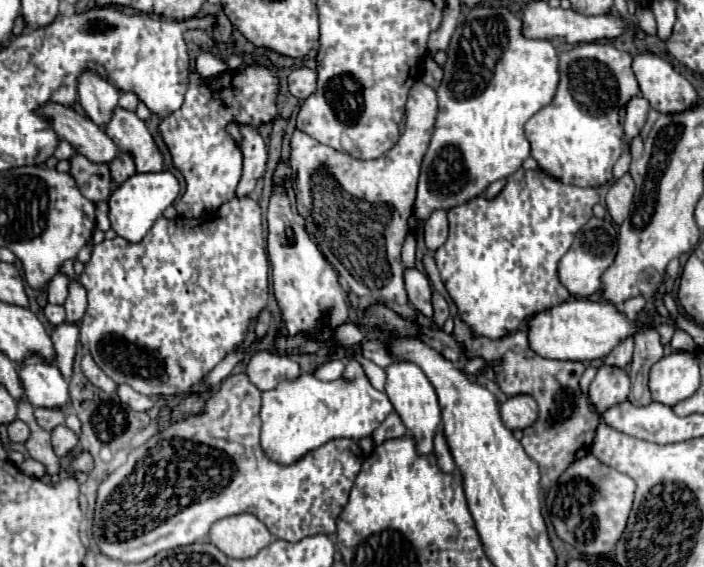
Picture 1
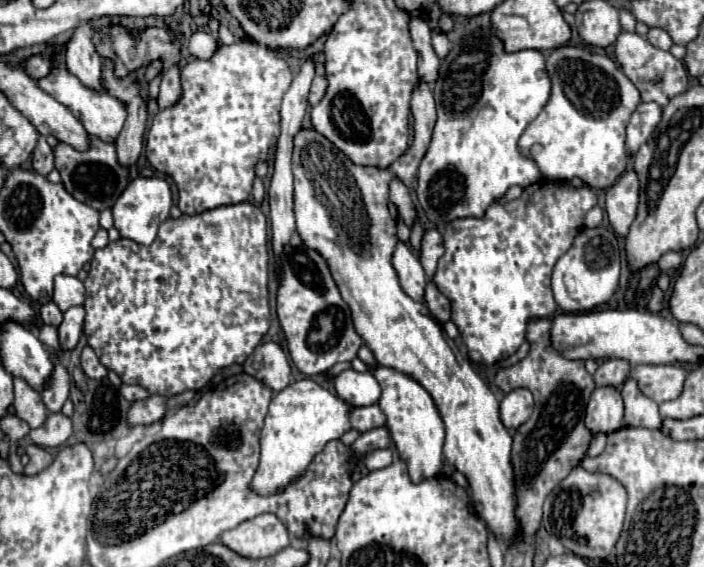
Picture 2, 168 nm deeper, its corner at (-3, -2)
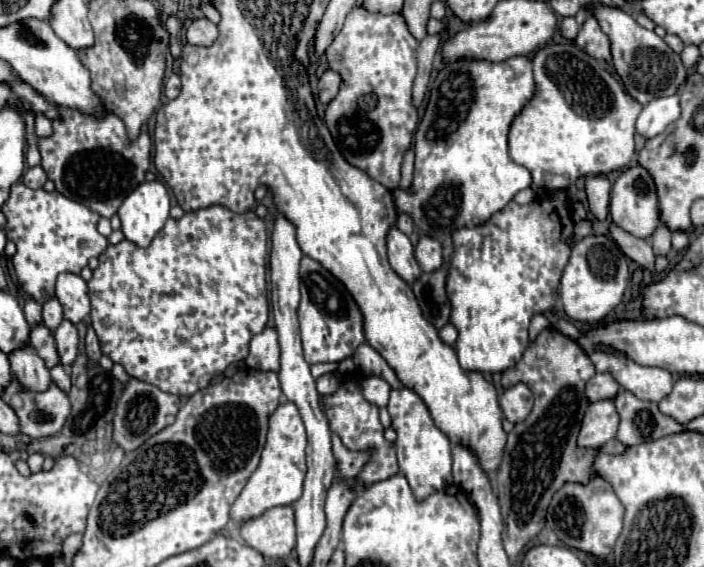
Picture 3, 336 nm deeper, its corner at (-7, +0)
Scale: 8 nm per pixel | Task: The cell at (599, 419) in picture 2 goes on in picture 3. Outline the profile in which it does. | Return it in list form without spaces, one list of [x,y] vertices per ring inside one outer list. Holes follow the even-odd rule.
[[[611,399],[591,403],[581,421],[581,431],[577,437],[579,447],[599,451],[609,439],[615,437],[617,425],[619,425],[619,415]]]

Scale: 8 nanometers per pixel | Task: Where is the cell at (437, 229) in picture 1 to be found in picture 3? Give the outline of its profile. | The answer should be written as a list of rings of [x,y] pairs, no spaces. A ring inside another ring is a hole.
[[[421,235],[417,247],[415,247],[415,259],[421,267],[421,271],[435,271],[441,267],[443,257],[441,257],[441,243],[433,237]]]

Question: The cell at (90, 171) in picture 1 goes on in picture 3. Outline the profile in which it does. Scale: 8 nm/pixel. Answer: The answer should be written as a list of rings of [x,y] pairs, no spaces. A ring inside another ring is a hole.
[[[55,105],[63,117],[53,121],[53,135],[37,141],[41,153],[41,167],[55,183],[55,191],[67,199],[87,205],[101,217],[111,219],[123,199],[145,181],[145,173],[151,161],[151,139],[147,125],[143,125],[139,137],[131,141],[127,137],[125,123],[111,111],[103,117],[79,113],[79,109],[67,109]]]

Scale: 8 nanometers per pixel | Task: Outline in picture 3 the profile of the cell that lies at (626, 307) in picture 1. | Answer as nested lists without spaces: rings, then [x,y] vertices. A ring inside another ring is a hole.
[[[659,225],[657,231],[653,233],[651,237],[651,245],[653,245],[653,251],[657,255],[667,255],[671,251],[671,231],[667,225]]]

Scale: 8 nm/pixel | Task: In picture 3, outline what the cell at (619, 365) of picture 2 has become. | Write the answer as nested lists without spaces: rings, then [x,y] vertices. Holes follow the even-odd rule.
[[[597,373],[591,381],[587,381],[587,401],[595,403],[601,399],[613,399],[619,391],[619,383],[609,373]]]

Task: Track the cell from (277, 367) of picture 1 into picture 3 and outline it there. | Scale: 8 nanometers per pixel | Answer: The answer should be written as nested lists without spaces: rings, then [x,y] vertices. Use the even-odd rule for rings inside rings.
[[[265,327],[259,335],[255,335],[249,343],[249,355],[245,359],[247,367],[261,371],[279,371],[279,341],[277,331],[273,327]]]

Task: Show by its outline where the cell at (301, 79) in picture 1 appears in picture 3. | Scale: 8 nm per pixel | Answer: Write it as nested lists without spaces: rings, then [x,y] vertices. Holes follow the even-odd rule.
[[[327,69],[319,83],[317,83],[317,91],[319,91],[319,99],[323,105],[327,105],[337,93],[339,93],[339,87],[341,87],[341,77],[339,73],[335,73],[333,69]]]

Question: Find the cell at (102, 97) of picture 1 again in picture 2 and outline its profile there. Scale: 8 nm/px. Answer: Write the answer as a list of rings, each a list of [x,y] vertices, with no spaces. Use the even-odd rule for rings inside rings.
[[[89,25],[75,29],[71,41],[65,47],[65,65],[85,87],[105,93],[103,63],[91,43],[91,35],[93,29]]]

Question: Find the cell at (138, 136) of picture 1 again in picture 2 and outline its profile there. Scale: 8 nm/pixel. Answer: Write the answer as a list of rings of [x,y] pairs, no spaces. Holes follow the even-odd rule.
[[[53,63],[51,75],[41,79],[39,87],[43,91],[47,91],[51,97],[55,97],[59,103],[69,107],[69,111],[83,123],[83,127],[89,131],[89,135],[95,135],[105,143],[115,143],[115,139],[119,137],[119,131],[123,129],[123,123],[127,119],[127,107],[123,107],[123,103],[119,103],[119,99],[115,99],[107,93],[97,93],[93,89],[83,87],[79,83],[79,79],[75,75],[71,75],[69,69],[61,63]]]

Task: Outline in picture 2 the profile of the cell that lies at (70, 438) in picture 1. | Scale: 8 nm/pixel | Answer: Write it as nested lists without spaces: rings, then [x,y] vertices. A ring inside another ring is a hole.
[[[51,413],[43,427],[31,431],[31,441],[41,447],[61,447],[73,435],[71,419],[63,413]]]

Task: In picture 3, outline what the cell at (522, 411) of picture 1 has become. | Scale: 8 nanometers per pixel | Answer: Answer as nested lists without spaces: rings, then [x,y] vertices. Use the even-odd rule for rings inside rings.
[[[517,383],[517,385],[509,387],[509,389],[505,389],[505,393],[499,399],[499,405],[501,405],[503,415],[511,423],[519,423],[533,409],[533,393],[531,393],[531,389],[527,385]]]

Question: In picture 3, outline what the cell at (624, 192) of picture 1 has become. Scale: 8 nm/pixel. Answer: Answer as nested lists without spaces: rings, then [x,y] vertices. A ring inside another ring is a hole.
[[[641,165],[629,167],[613,183],[613,187],[611,187],[611,217],[613,217],[613,223],[617,223],[621,229],[631,233],[633,237],[647,239],[647,237],[651,237],[655,233],[655,229],[657,229],[659,221],[661,221],[659,219],[661,217],[661,213],[659,213],[659,197],[657,197],[655,183],[653,183],[651,175]]]

